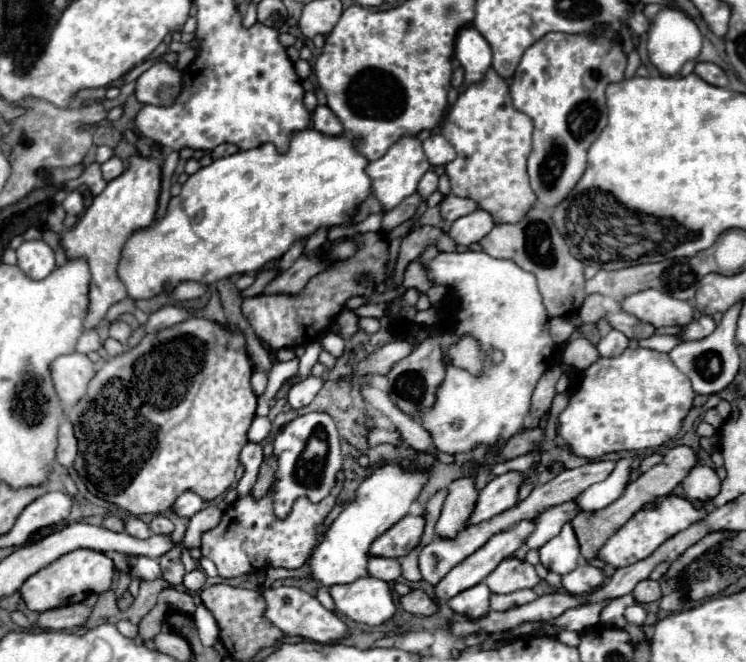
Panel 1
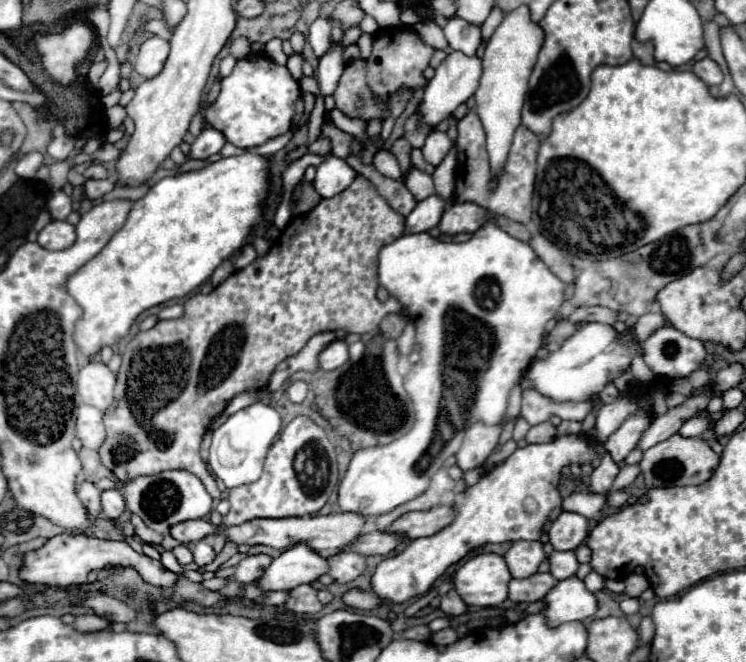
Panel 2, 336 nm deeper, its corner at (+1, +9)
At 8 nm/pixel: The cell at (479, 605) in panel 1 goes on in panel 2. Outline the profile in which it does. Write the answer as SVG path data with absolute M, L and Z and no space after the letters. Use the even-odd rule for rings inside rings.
M477 554L455 572L455 590L467 606L499 606L507 598L509 568L499 554Z

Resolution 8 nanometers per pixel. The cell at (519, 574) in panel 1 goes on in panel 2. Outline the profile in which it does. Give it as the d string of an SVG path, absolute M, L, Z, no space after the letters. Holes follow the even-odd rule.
M517 540L505 554L505 562L511 570L513 578L527 578L533 576L539 568L539 560L543 562L547 556L543 552L541 542L529 542L529 540Z

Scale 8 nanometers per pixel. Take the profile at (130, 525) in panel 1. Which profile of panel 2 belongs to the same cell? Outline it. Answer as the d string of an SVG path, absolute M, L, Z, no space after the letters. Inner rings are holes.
M103 490L101 492L101 508L107 518L111 518L111 520L119 518L125 510L125 500L123 500L121 492L119 490Z

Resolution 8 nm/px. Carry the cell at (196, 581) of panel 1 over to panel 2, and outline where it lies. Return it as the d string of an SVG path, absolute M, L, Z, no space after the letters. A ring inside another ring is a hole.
M201 540L201 542L193 544L191 552L195 556L197 566L207 566L207 564L211 564L215 560L215 550L211 548L211 544L207 540Z

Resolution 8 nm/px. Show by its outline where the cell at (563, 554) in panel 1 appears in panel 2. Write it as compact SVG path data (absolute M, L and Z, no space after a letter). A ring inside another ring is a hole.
M561 512L549 528L549 542L555 550L575 550L589 534L589 520L577 512Z

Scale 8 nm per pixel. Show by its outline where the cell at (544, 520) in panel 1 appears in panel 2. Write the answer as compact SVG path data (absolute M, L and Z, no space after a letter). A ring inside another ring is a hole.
M605 452L603 458L601 458L601 464L589 476L591 480L587 482L587 488L595 494L605 494L605 492L609 492L609 488L611 488L617 474L619 474L619 466L613 462L611 454Z

